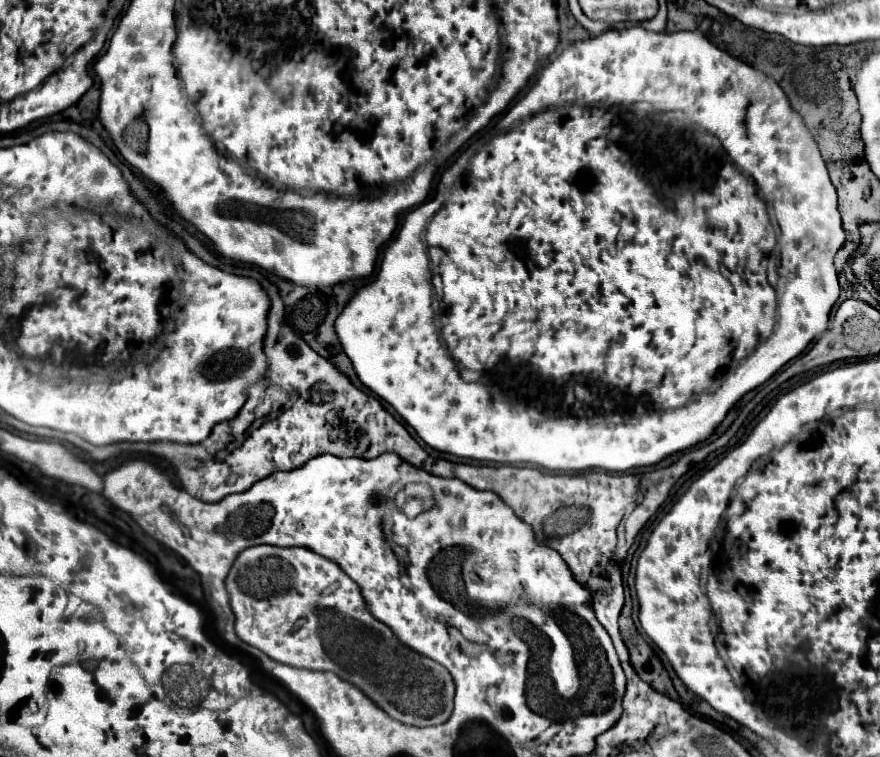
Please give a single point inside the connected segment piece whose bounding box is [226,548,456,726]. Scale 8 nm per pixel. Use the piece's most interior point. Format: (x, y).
(298, 608)

